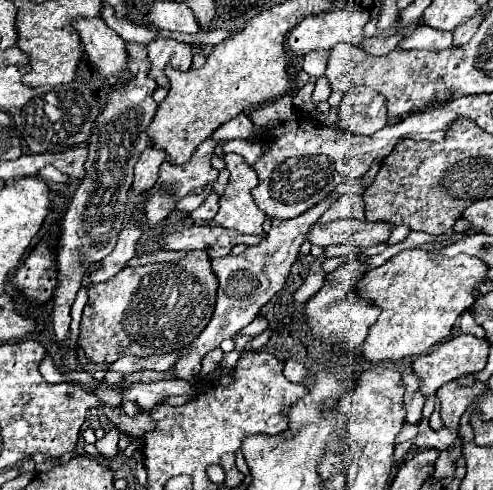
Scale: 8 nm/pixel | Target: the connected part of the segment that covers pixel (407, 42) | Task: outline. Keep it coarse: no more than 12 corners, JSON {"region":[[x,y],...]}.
{"region":[[420,26],[400,40],[402,50],[440,52],[452,46],[452,32]]}

